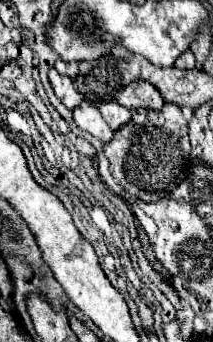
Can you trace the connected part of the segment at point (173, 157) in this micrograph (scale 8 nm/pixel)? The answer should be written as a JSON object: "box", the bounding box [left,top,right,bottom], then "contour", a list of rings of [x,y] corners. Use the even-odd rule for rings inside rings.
{"box":[104,103,190,203],"contour":[[[166,103],[160,111],[134,109],[132,119],[114,131],[114,139],[104,143],[104,155],[110,161],[110,171],[116,183],[132,197],[154,203],[174,191],[186,177],[190,161],[188,121],[178,105]]]}

